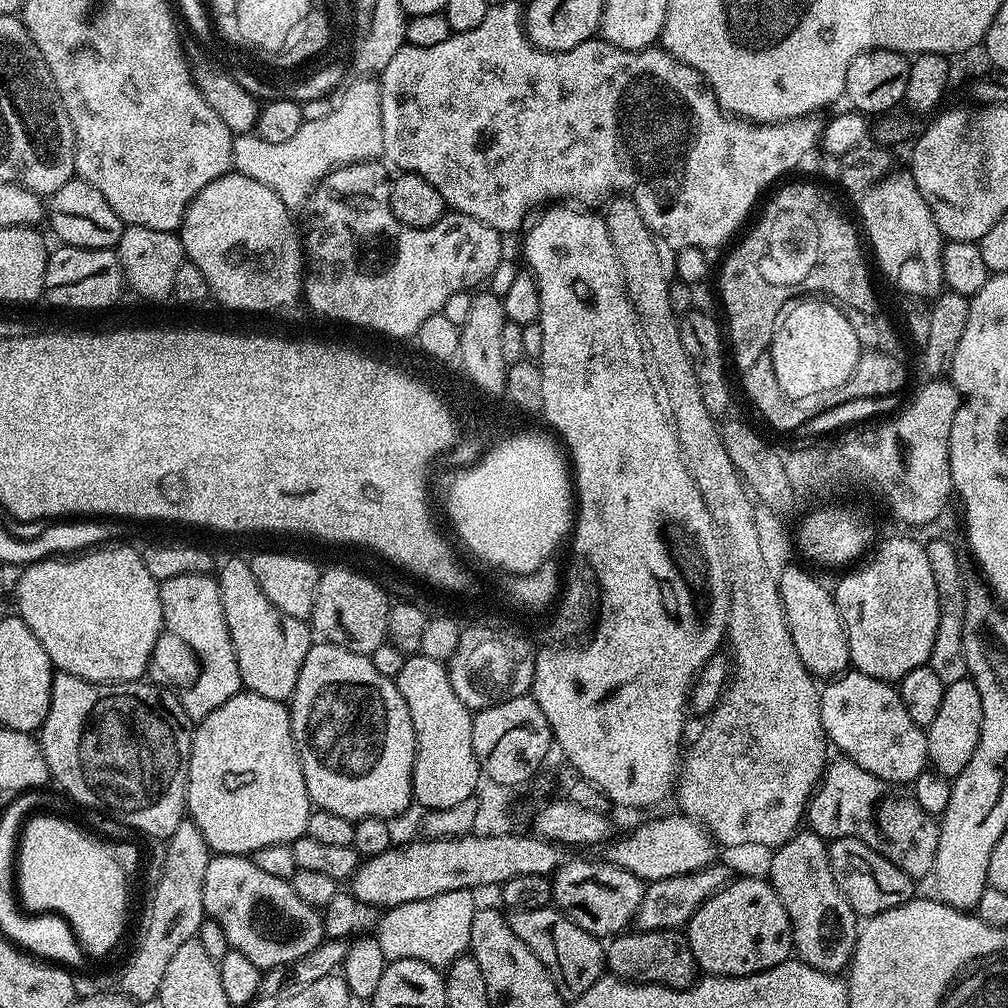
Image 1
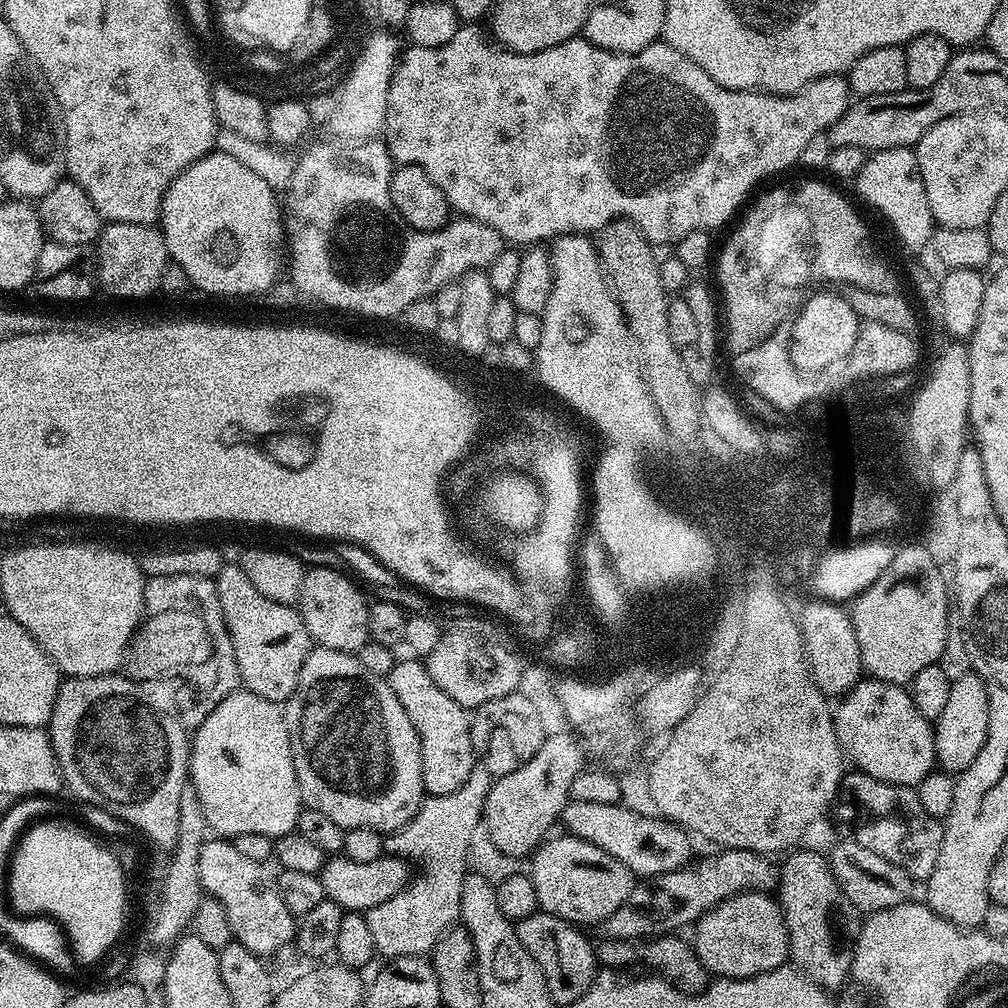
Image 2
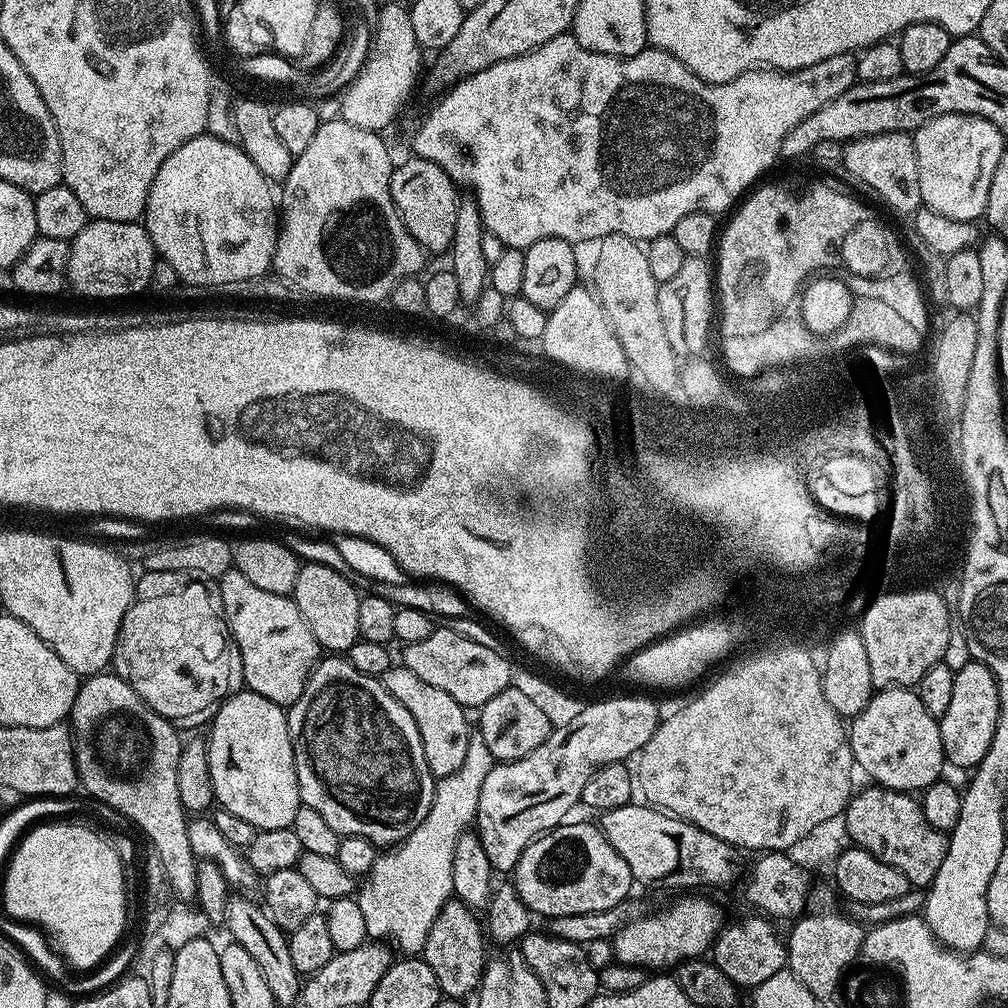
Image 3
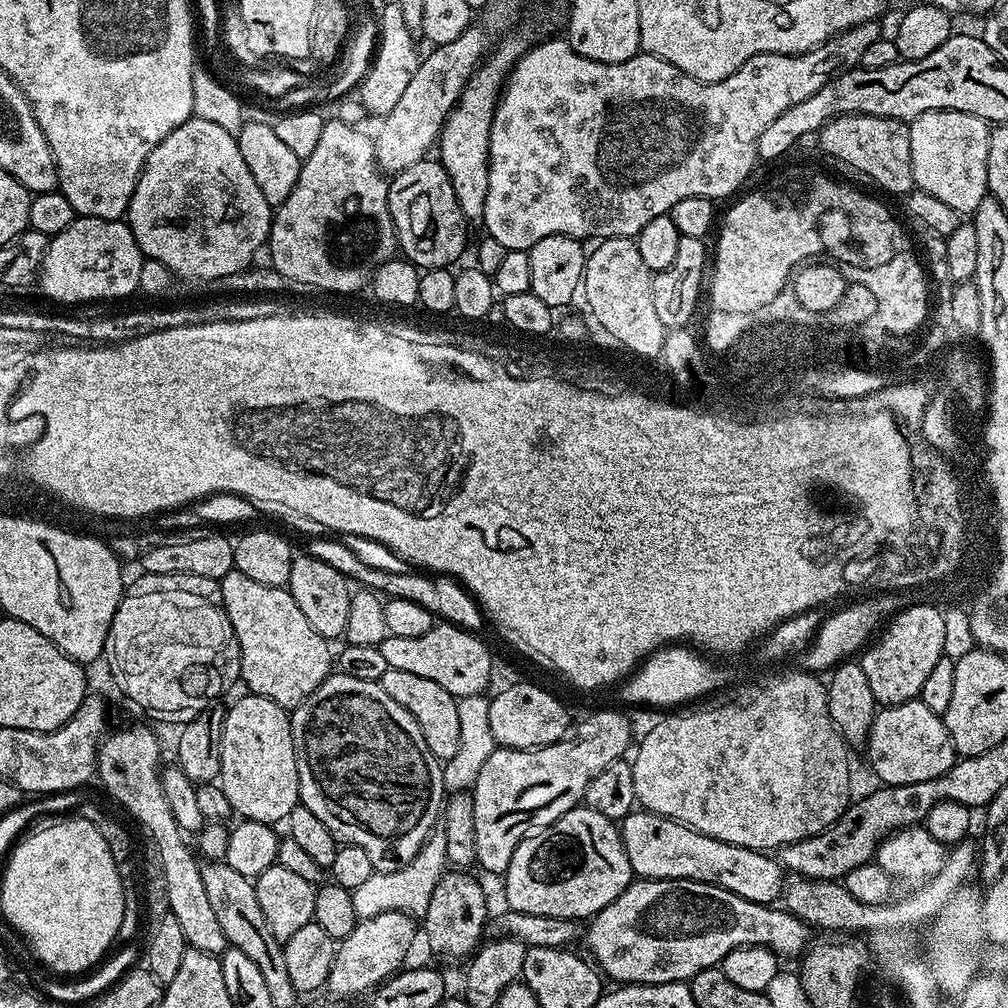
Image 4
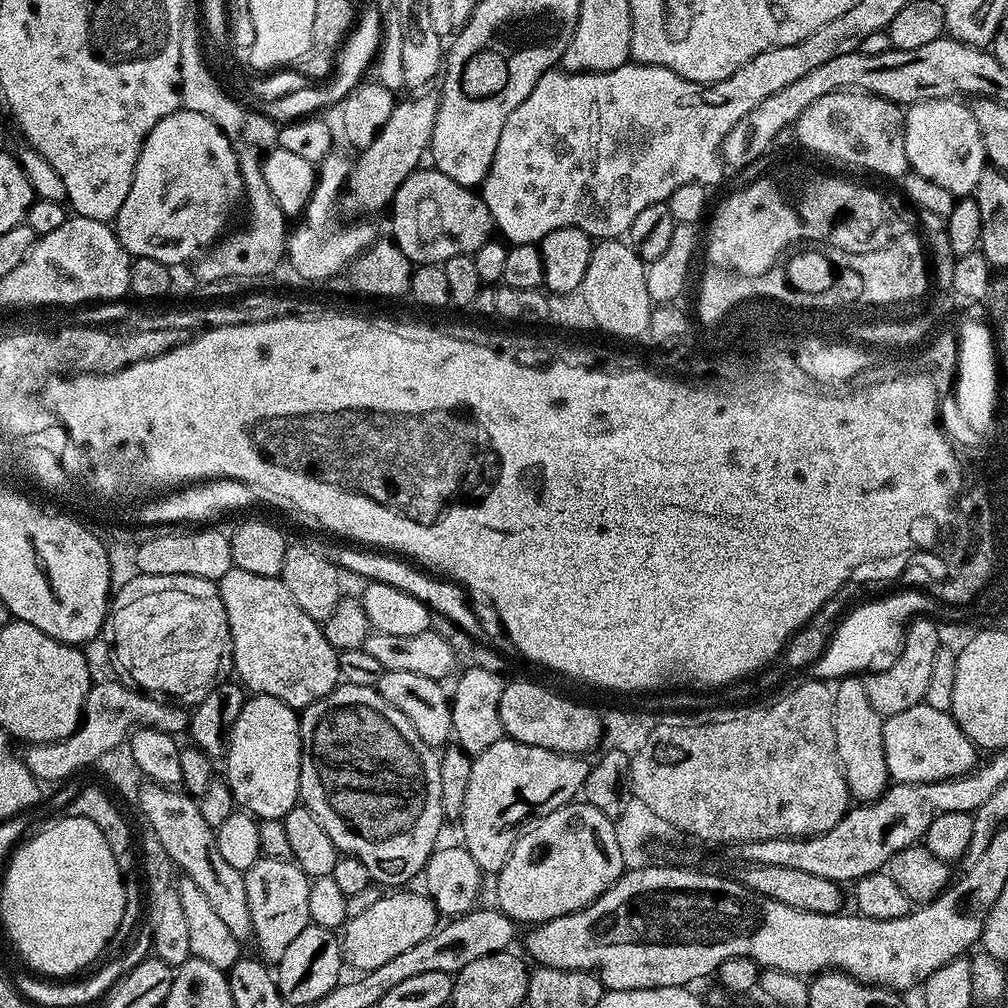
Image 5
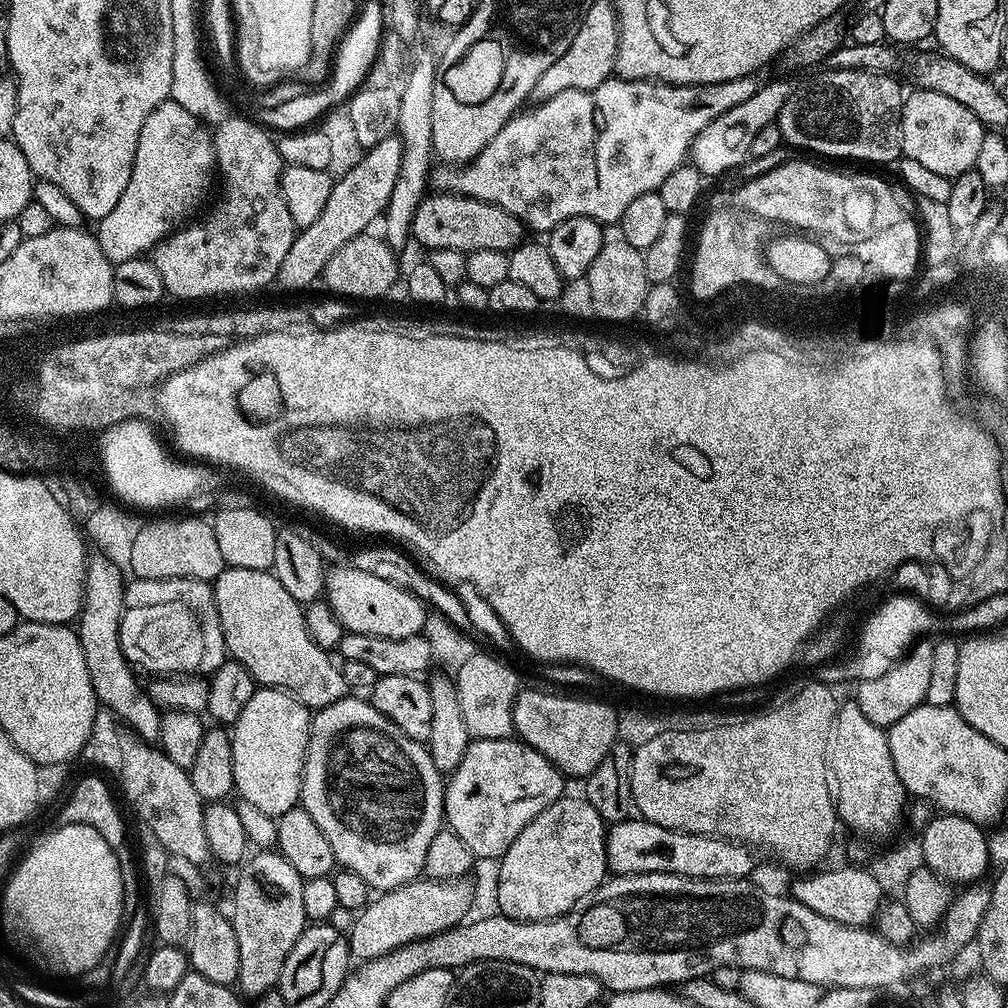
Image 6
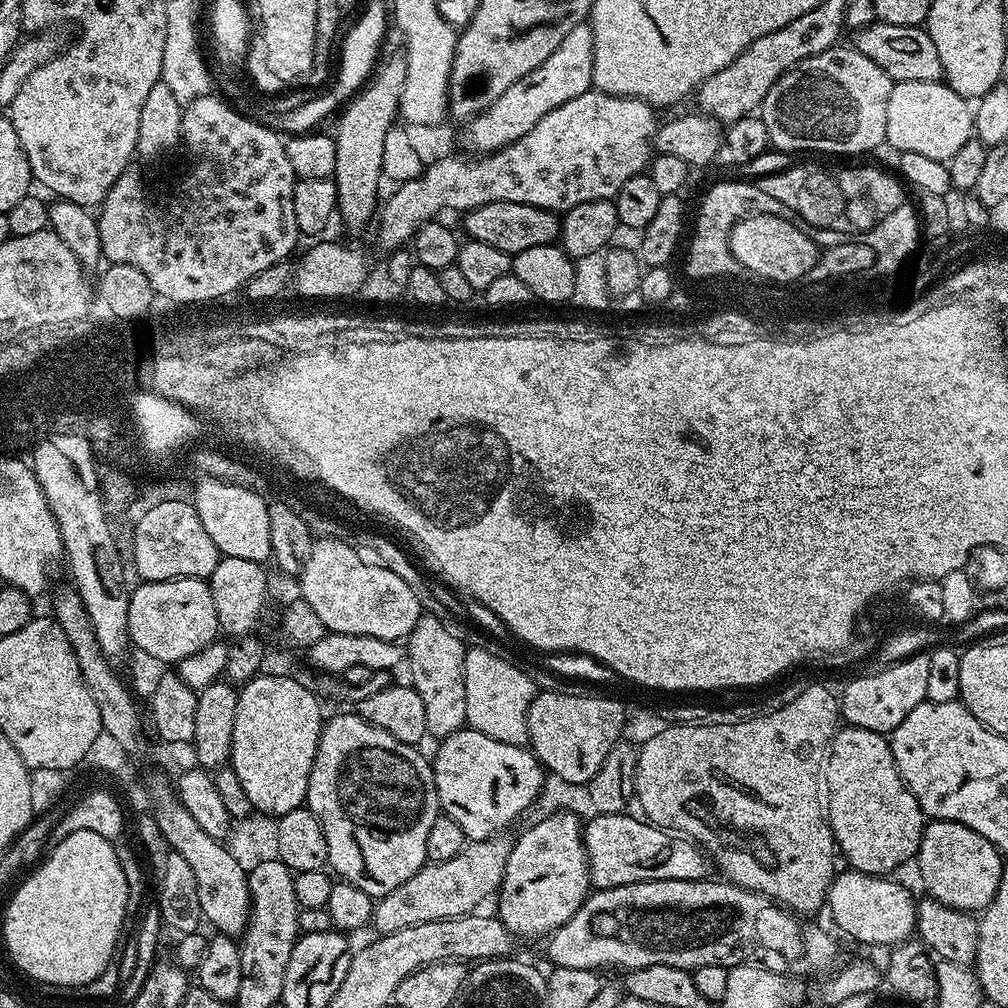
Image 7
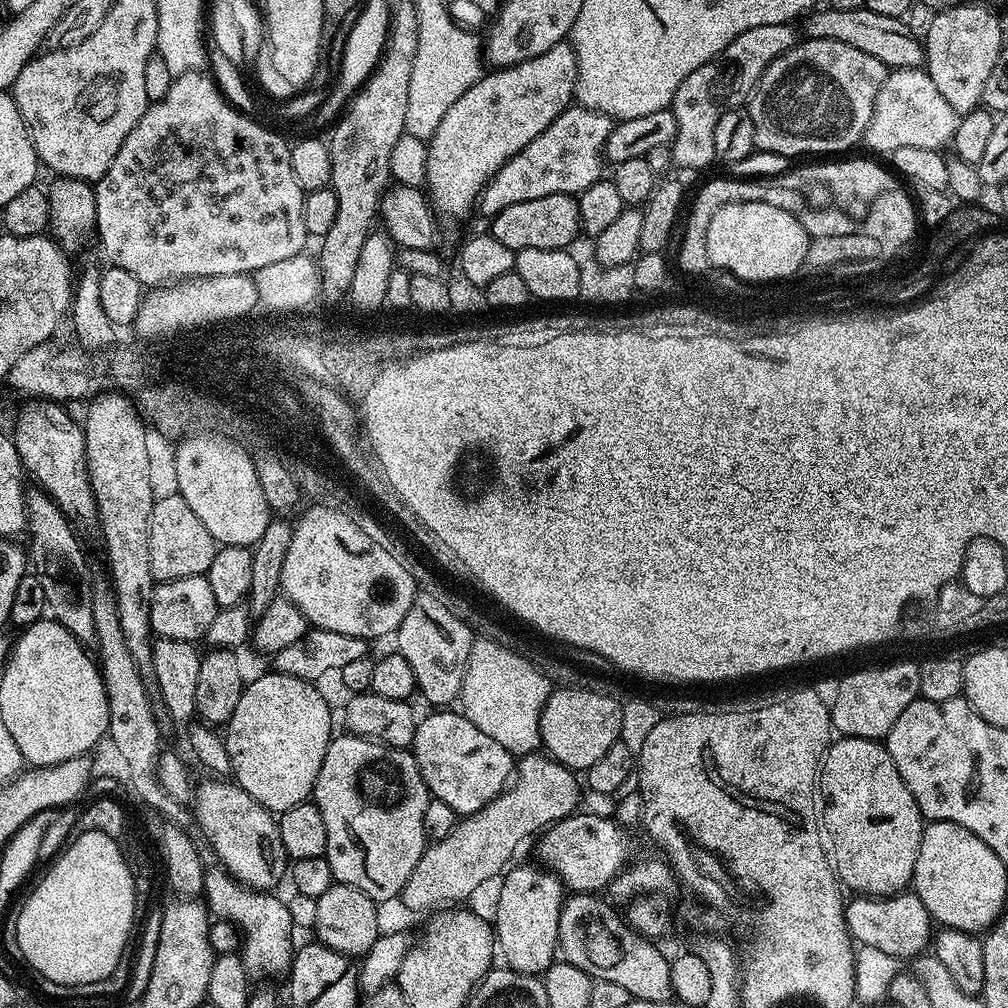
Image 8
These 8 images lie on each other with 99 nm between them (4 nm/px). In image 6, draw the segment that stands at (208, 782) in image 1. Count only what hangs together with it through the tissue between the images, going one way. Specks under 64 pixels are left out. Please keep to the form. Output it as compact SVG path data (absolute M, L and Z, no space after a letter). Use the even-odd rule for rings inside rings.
M257 687L239 721L230 728L234 750L234 792L258 806L262 814L278 817L300 804L304 759L310 742L313 713L297 696L282 688Z

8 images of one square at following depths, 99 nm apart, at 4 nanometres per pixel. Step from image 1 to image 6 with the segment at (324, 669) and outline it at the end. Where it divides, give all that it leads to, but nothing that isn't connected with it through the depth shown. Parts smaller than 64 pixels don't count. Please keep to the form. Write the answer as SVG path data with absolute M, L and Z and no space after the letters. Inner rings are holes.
M349 694L330 706L315 709L304 759L300 804L326 834L337 865L358 874L369 889L397 888L423 873L426 850L444 820L444 786L427 747L402 734L386 714L378 714L371 699Z

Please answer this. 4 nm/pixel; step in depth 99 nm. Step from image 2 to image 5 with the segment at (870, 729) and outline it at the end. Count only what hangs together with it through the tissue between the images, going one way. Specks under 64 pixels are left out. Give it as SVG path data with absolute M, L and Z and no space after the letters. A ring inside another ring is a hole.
M925 703L887 717L882 742L889 777L897 784L949 780L973 771L978 763L976 745L962 734L952 713L934 710L934 706Z

